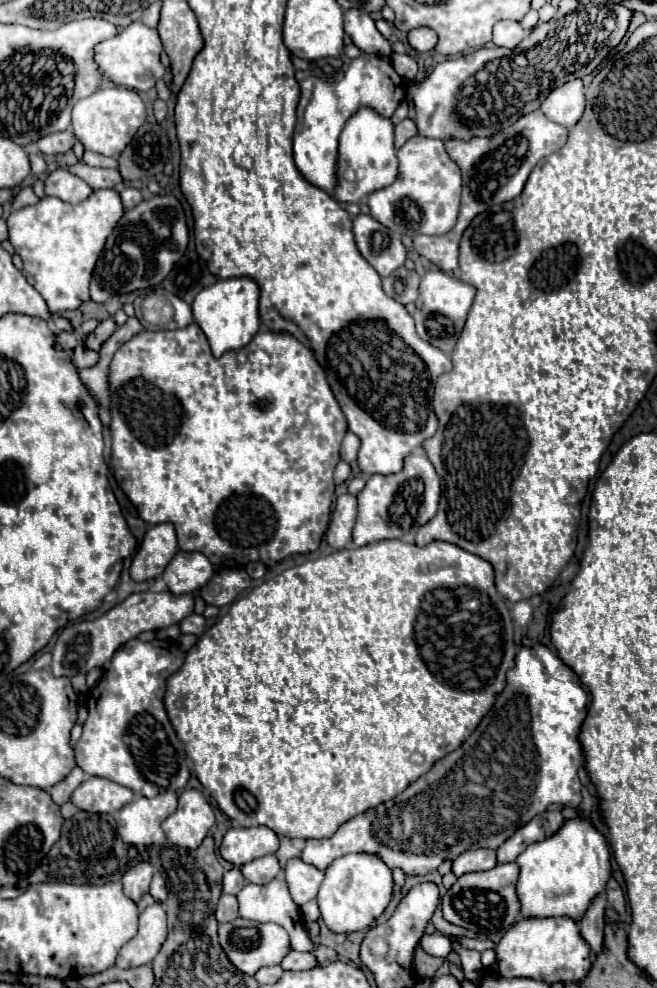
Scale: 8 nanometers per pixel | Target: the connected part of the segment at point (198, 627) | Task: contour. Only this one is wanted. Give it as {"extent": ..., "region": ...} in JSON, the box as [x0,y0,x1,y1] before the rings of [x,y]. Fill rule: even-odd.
{"extent":[180,615,206,637],"region":[[[188,615],[182,623],[180,623],[180,631],[182,633],[192,633],[196,637],[202,637],[206,631],[206,619],[202,615]]]}

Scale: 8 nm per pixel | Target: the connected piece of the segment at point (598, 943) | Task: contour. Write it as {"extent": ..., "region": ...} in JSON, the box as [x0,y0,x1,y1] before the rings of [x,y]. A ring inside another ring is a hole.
{"extent":[580,895,606,955],"region":[[[604,895],[596,897],[596,901],[592,901],[588,913],[580,921],[580,933],[584,941],[590,945],[592,955],[598,955],[604,947],[604,903],[606,903]]]}

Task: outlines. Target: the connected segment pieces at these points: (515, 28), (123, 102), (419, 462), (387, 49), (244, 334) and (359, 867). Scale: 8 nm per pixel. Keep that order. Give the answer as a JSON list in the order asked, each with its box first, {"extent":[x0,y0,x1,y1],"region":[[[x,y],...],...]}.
[{"extent":[492,21,526,49],"region":[[[498,21],[494,25],[494,37],[492,43],[498,47],[514,49],[522,39],[526,37],[526,31],[518,21]]]},{"extent":[72,87,146,157],"region":[[[126,87],[98,89],[90,97],[80,99],[72,109],[72,131],[76,139],[84,145],[84,149],[106,157],[118,157],[144,121],[146,121],[144,101],[136,91]]]},{"extent":[352,453,440,545],"region":[[[410,453],[404,459],[404,467],[394,475],[372,475],[366,487],[358,495],[358,519],[352,531],[356,545],[368,545],[382,539],[400,539],[416,533],[438,511],[440,479],[434,465],[424,453]]]},{"extent":[344,9,392,57],"region":[[[360,9],[344,11],[344,31],[352,37],[354,45],[360,51],[380,55],[380,57],[390,57],[392,55],[390,41],[386,41],[378,33],[378,29],[374,27],[374,21],[370,19],[368,13],[364,13]]]},{"extent":[192,277,260,359],"region":[[[240,277],[240,279],[222,279],[210,285],[208,289],[202,289],[194,303],[192,303],[192,313],[194,321],[200,325],[204,331],[212,355],[218,359],[228,351],[242,349],[248,345],[248,341],[258,333],[260,329],[260,317],[258,317],[258,285],[252,279]]]},{"extent":[318,855,392,933],"region":[[[344,855],[328,869],[318,891],[320,917],[332,933],[354,933],[368,929],[392,899],[392,871],[376,855]]]}]

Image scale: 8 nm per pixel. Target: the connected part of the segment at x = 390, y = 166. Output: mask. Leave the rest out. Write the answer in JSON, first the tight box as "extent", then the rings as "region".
{"extent":[334,107,398,203],"region":[[[364,107],[348,119],[338,143],[338,171],[334,199],[340,203],[360,203],[370,193],[384,189],[396,181],[398,159],[394,151],[394,127],[390,119]]]}

